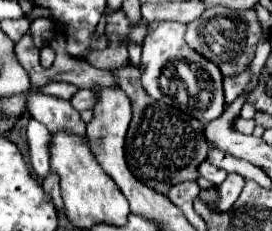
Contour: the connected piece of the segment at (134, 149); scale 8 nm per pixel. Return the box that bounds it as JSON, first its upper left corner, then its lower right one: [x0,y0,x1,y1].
[114,65,210,195]

